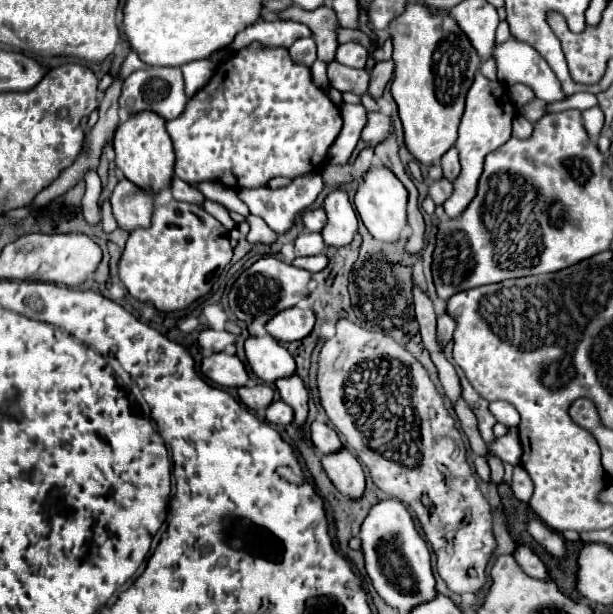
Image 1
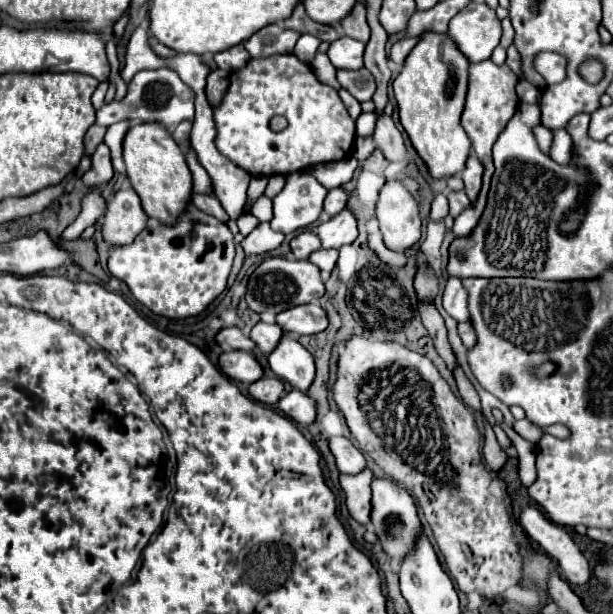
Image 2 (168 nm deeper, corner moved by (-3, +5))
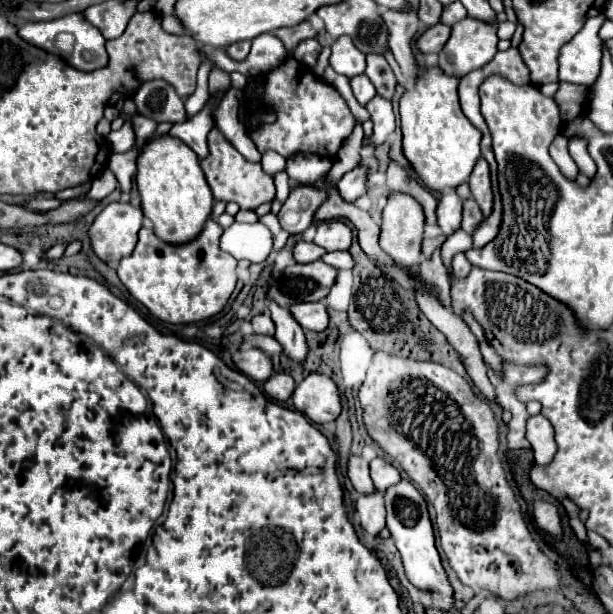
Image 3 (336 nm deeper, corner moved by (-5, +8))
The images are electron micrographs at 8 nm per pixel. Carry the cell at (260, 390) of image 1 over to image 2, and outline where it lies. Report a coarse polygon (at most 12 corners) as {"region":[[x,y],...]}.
{"region":[[261,377],[249,385],[249,395],[275,405],[283,395],[283,381]]}

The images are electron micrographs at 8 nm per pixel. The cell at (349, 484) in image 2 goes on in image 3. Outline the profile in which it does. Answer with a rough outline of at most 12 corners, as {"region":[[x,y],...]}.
{"region":[[361,494],[361,526],[377,536],[385,528],[383,494]]}

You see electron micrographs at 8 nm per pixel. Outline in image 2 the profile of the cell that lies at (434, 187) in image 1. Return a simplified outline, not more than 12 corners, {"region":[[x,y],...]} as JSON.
{"region":[[465,191],[449,193],[451,217],[471,205]]}

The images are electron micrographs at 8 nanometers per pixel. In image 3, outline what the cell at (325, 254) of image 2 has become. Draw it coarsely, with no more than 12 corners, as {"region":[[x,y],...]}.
{"region":[[327,252],[321,260],[333,268],[353,268],[349,252]]}

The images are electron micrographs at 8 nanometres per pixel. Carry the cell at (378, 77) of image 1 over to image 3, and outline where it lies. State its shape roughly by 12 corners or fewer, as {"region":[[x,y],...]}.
{"region":[[445,24],[427,28],[415,42],[423,54],[439,54],[449,40]]}

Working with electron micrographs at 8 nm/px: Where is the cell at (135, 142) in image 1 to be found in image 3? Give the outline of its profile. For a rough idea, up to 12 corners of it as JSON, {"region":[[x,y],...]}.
{"region":[[155,134],[137,156],[145,218],[193,240],[215,200],[183,140]]}

